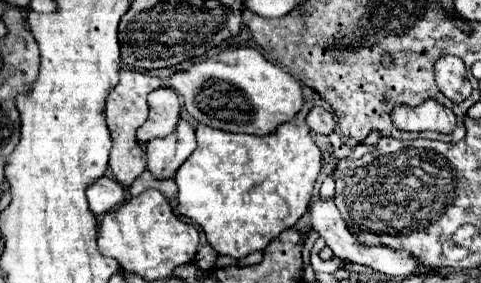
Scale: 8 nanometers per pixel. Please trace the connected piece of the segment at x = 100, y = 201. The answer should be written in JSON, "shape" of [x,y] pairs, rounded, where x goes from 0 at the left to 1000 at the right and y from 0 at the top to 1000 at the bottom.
{"shape":[[[212,622],[208,636],[200,636],[187,664],[183,664],[183,714],[187,714],[187,742],[200,756],[200,763],[212,763],[220,749],[233,749],[241,742],[249,721],[258,721],[262,707],[262,678],[258,664],[233,636],[233,629],[220,629]]]}

